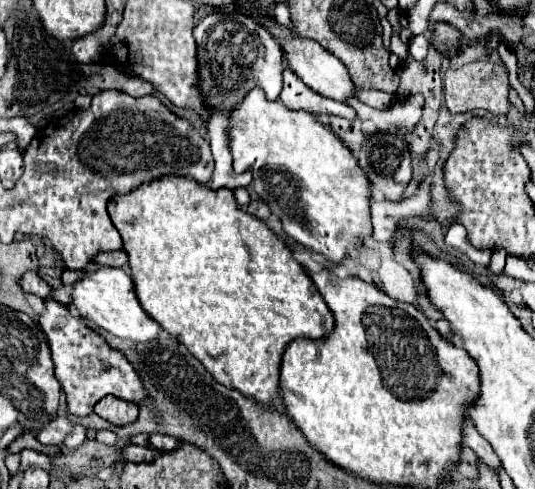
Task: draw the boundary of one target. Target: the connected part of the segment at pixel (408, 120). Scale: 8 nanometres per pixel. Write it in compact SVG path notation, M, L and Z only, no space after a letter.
M409 95L399 101L395 101L387 109L373 109L357 99L349 99L349 105L357 111L361 121L377 121L379 125L393 125L399 131L411 133L419 121L421 121L421 107L423 107L423 95Z

